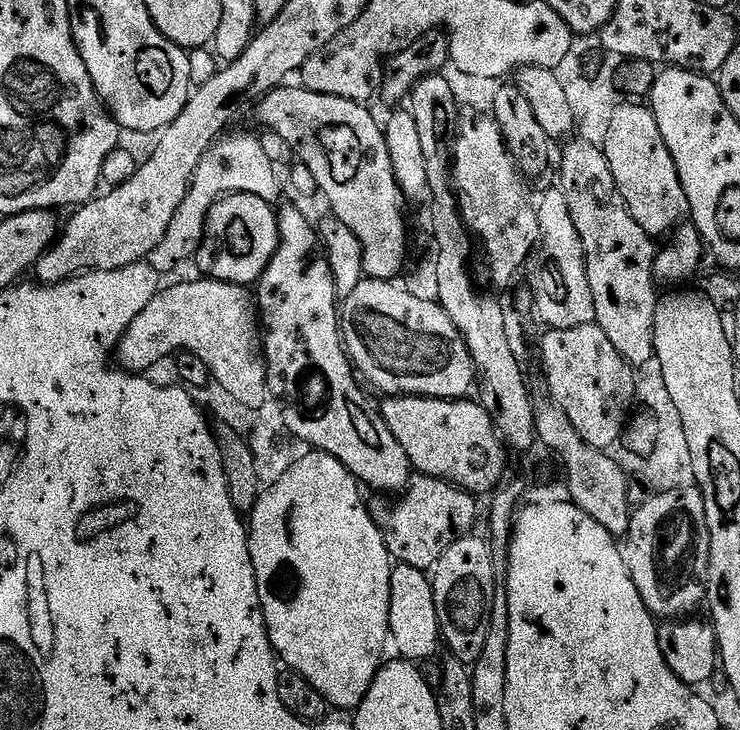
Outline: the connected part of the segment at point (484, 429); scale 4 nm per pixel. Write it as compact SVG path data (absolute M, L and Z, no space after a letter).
M389 396L381 401L378 407L390 434L398 438L419 475L433 476L473 494L492 494L501 487L506 445L483 404L472 398L436 400L432 396Z

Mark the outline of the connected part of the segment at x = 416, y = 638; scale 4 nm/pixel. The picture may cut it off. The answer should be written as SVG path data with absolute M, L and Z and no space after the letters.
M396 564L392 570L392 577L390 578L390 622L388 623L388 631L390 633L390 644L394 649L396 647L395 655L403 658L409 662L421 662L420 660L428 660L435 654L439 648L442 648L442 637L440 634L440 623L438 622L438 610L434 602L434 590L432 589L432 582L429 573L422 568L415 568L414 566L406 566L405 564Z

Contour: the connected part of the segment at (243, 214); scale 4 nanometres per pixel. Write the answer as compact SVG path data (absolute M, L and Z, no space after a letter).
M254 194L224 196L208 215L204 241L195 253L205 277L227 284L252 286L268 269L280 245L278 212L269 201Z

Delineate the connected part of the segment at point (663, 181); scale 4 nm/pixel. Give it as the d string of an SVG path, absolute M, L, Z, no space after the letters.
M640 102L624 103L628 104L612 109L609 133L606 134L605 142L602 145L604 157L614 174L614 182L626 202L628 212L638 222L638 226L642 226L642 230L646 230L646 234L650 237L659 238L664 235L667 237L669 233L685 223L686 217L689 215L686 190L680 181L678 166L674 166L674 158L670 154L666 142L662 142L662 130L658 130L658 122L654 118L651 107L644 105L643 108L640 105L643 103Z

